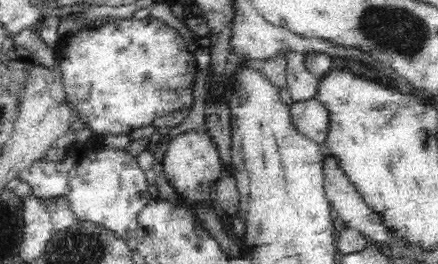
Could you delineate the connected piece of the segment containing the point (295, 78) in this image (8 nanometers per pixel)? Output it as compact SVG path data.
M287 52L285 57L287 57L286 88L287 92L291 94L292 104L316 99L320 82L306 68L304 63L305 55L298 52Z

